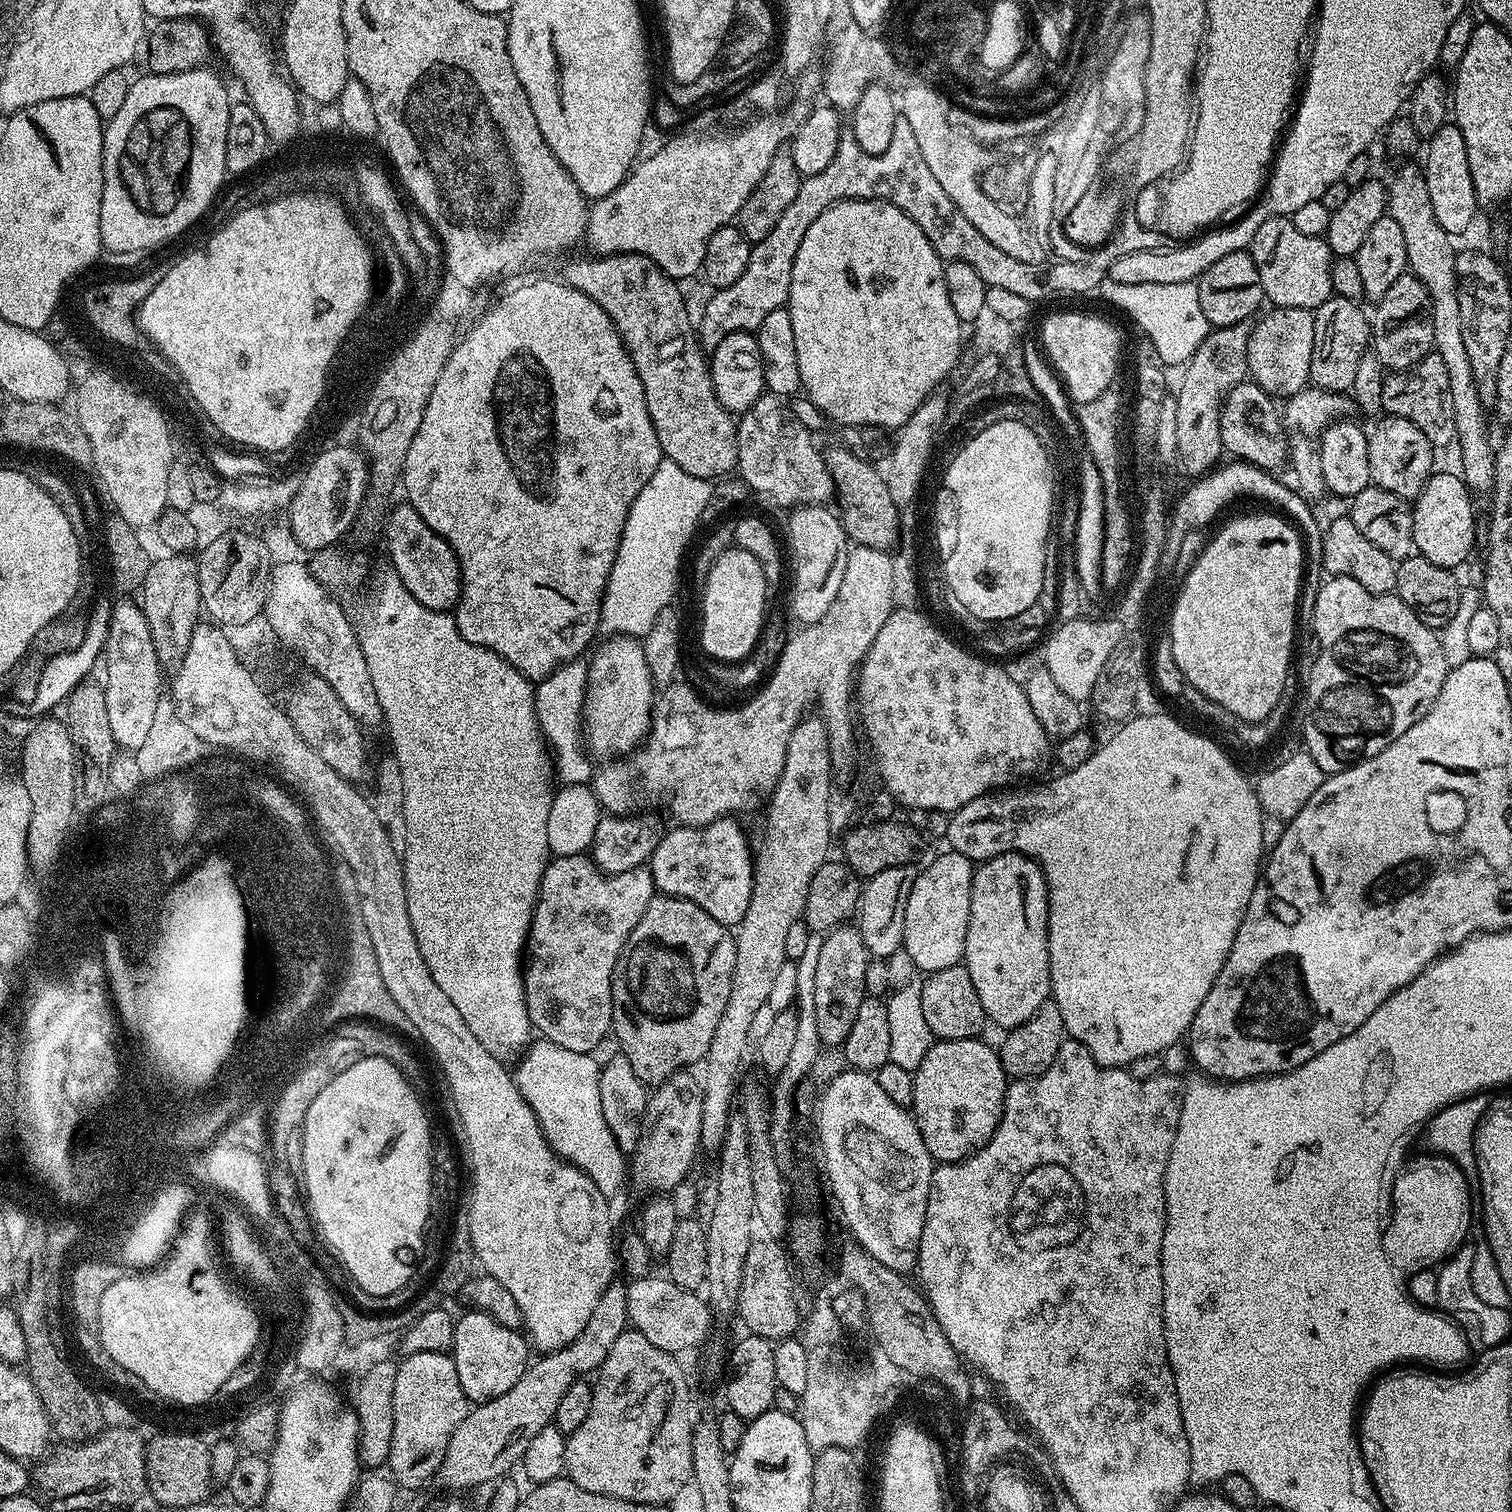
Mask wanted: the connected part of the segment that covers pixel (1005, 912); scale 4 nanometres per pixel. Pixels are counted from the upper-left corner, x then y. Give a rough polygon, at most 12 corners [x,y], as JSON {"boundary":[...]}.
{"boundary":[[1020,852],[972,873],[962,961],[1003,1030],[1049,999],[1048,887]]}

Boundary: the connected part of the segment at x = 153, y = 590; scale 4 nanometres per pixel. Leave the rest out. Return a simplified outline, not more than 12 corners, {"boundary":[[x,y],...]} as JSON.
{"boundary":[[153,559],[142,594],[161,669],[202,616],[197,561]]}

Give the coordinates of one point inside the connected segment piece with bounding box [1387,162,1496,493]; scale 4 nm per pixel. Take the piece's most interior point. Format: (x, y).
(1431, 258)

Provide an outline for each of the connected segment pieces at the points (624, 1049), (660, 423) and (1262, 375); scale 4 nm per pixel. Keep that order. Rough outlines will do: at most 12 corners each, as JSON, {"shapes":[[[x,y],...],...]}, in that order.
{"shapes":[[[653,896],[613,968],[611,1031],[646,1086],[699,1065],[736,937]],[[633,252],[562,273],[612,319],[661,453],[715,481],[737,421],[681,285]],[[1273,307],[1251,325],[1248,370],[1268,396],[1309,387],[1316,317]]]}

